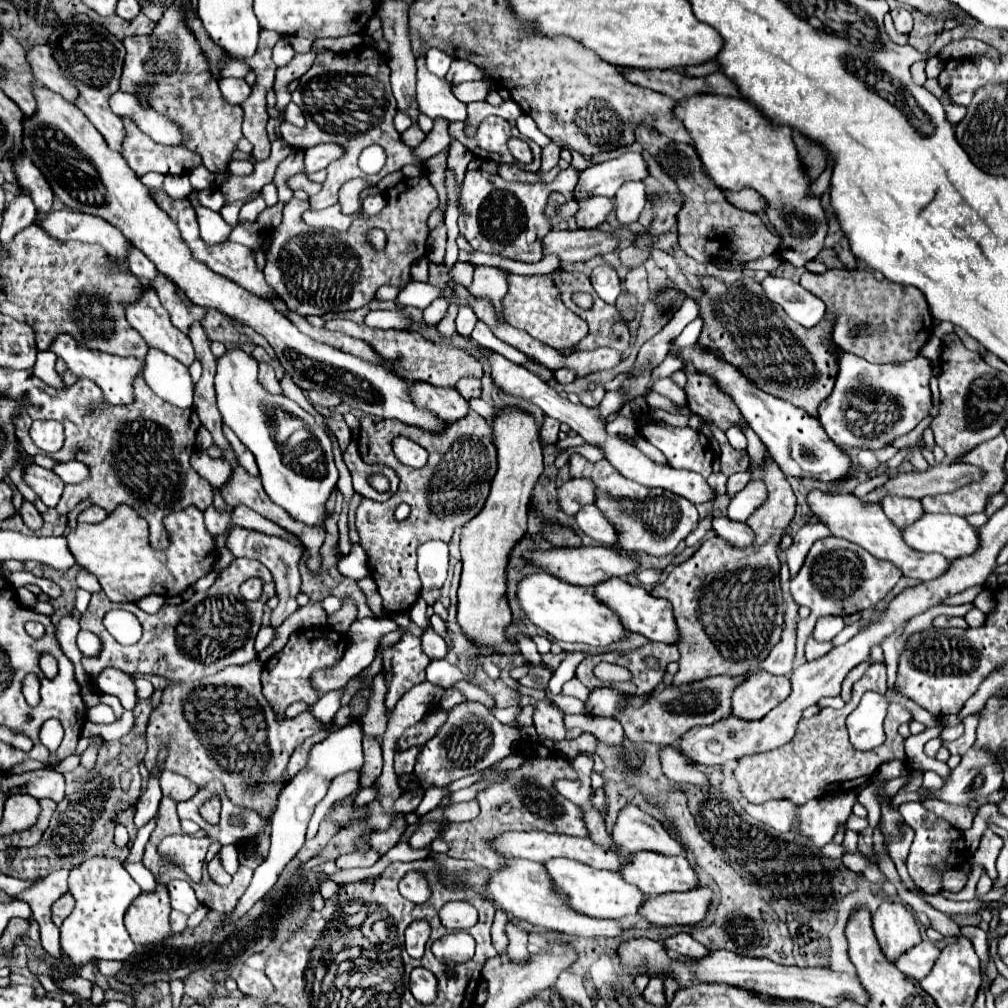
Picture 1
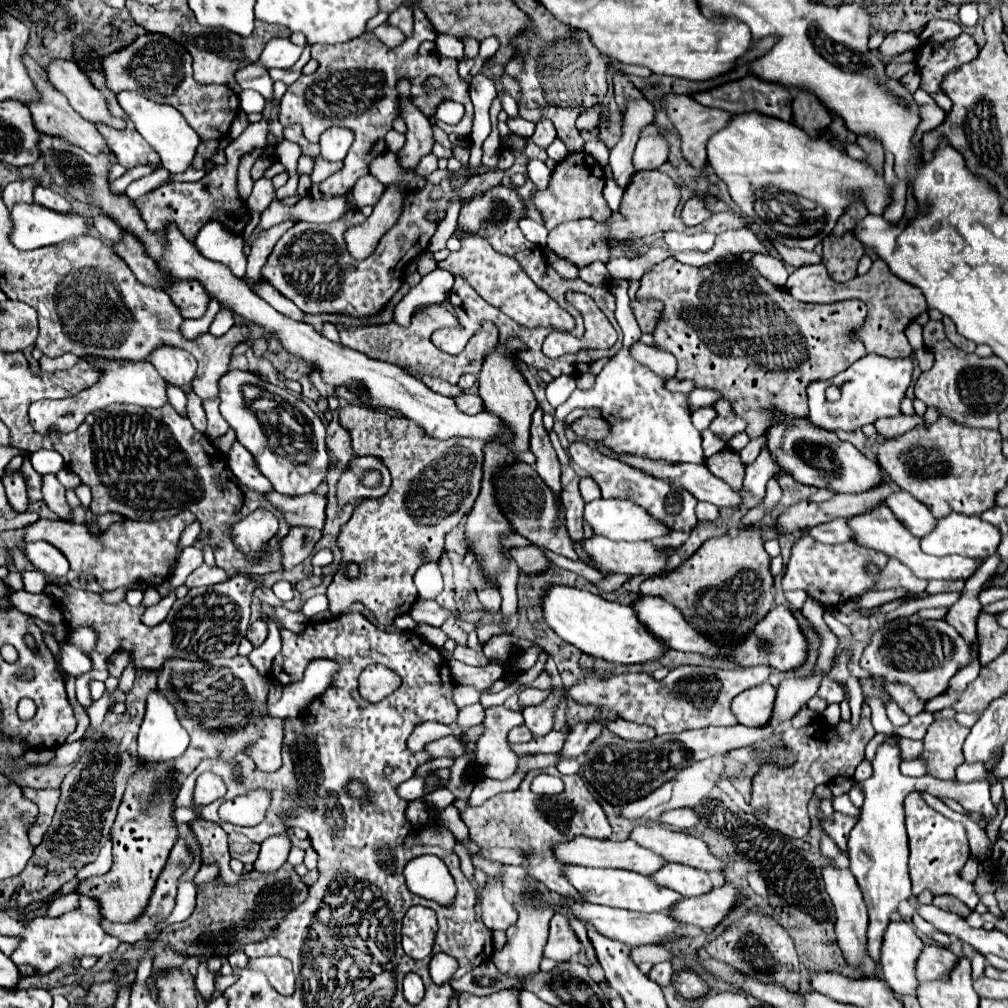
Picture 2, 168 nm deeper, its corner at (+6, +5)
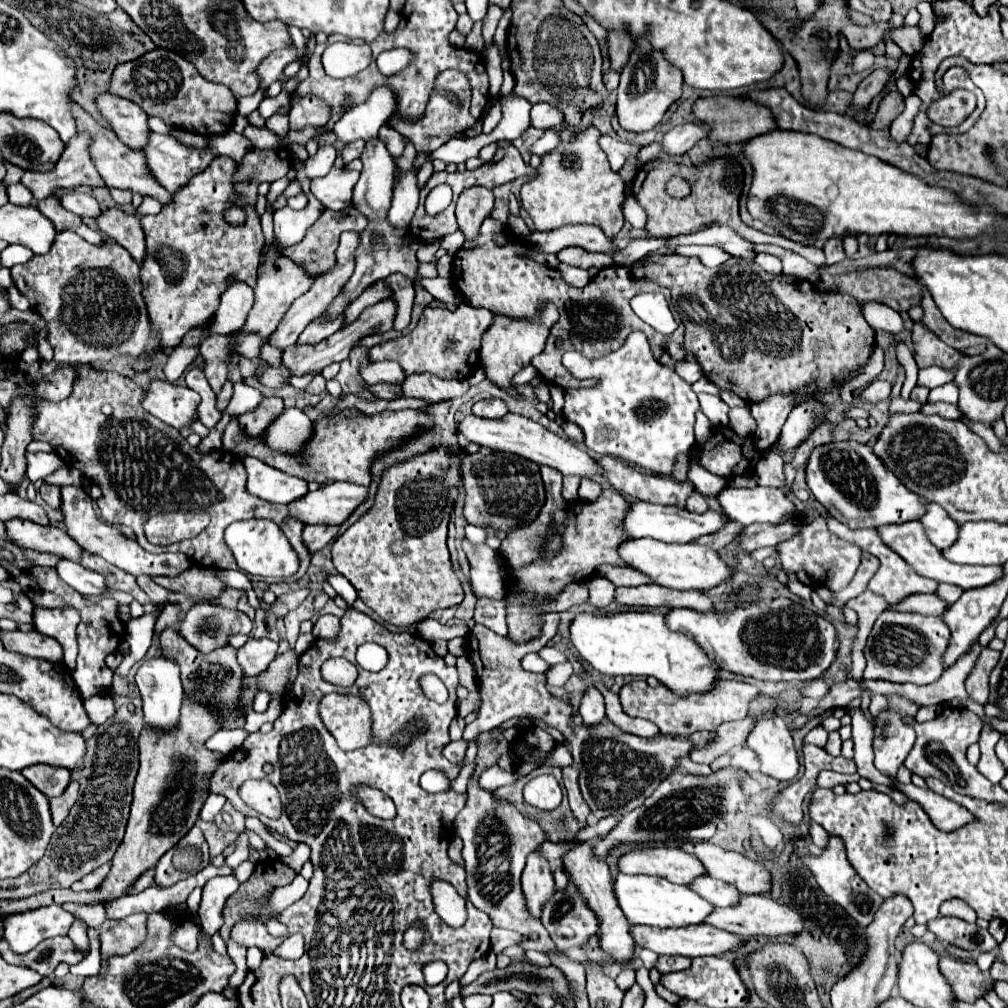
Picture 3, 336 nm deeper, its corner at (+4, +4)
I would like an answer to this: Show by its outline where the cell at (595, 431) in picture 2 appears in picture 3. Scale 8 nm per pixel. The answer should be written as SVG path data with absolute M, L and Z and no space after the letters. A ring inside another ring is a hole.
M566 421L566 423L562 424L564 433L572 439L572 441L578 441L578 443L582 443L584 441L584 433L582 433L582 429L576 425L576 423L570 423L570 421Z

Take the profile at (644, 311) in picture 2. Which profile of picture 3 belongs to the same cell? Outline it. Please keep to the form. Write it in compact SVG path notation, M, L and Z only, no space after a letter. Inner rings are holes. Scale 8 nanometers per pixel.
M486 217L482 227L480 227L480 241L476 245L464 243L464 247L458 251L458 256L454 255L454 271L452 271L452 281L454 287L458 289L463 303L468 303L470 307L484 307L488 311L494 311L494 315L504 315L510 319L536 319L540 313L542 303L552 303L560 311L560 319L556 325L550 329L546 349L542 355L536 355L532 359L532 365L538 369L538 373L548 381L556 383L562 387L592 387L596 385L594 379L576 379L570 375L570 371L562 365L562 355L566 351L578 351L588 359L600 359L620 347L620 341L632 331L640 329L646 333L650 347L654 351L654 357L668 365L674 367L676 361L684 357L682 351L682 335L684 327L680 325L672 335L662 335L650 325L646 325L630 307L630 299L638 293L644 291L662 291L668 295L666 289L662 289L656 283L650 281L632 281L632 273L628 269L620 269L620 265L610 265L606 269L600 269L600 273L582 289L576 289L568 285L566 281L560 279L558 271L542 265L530 257L522 257L524 251L528 251L530 245L518 243L516 239L512 241L512 233L506 223ZM502 235L506 239L506 245L498 245L496 237ZM562 337L564 345L558 349L554 347L554 339Z

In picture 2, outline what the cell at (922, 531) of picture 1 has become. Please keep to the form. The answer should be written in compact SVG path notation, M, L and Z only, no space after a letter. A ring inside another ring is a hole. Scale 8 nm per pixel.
M948 514L944 518L938 520L938 526L934 532L930 532L928 536L924 536L920 540L922 544L922 550L926 554L932 554L932 556L950 556L950 554L958 554L958 556L968 556L968 558L976 558L976 560L984 560L988 556L992 556L1000 544L1002 536L1000 536L1000 530L990 524L990 522L984 522L980 518L974 518L974 516L962 516L962 514Z

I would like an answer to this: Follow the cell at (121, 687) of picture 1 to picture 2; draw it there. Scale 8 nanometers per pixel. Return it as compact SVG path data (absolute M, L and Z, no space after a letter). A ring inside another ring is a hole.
M68 642L60 646L60 660L58 662L64 672L74 674L74 676L80 676L92 668L92 660L88 660L88 656L82 650L78 650L76 646L72 646Z

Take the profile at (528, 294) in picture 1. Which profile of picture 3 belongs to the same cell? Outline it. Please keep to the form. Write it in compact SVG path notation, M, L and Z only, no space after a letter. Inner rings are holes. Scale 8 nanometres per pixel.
M468 187L458 197L456 219L464 239L468 241L478 239L480 225L490 215L492 207L494 207L494 195L490 189L484 189L484 187Z

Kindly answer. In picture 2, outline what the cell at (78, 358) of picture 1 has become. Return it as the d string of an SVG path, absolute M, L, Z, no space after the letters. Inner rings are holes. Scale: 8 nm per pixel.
M96 358L100 362L100 382L92 388L82 390L80 394L68 398L68 400L42 400L34 402L30 406L30 420L34 430L48 432L52 426L58 428L58 432L66 434L80 426L80 422L94 410L102 410L114 402L124 404L136 404L142 408L162 408L168 404L166 396L166 380L156 372L156 368L150 362L126 362L126 360L104 360Z

